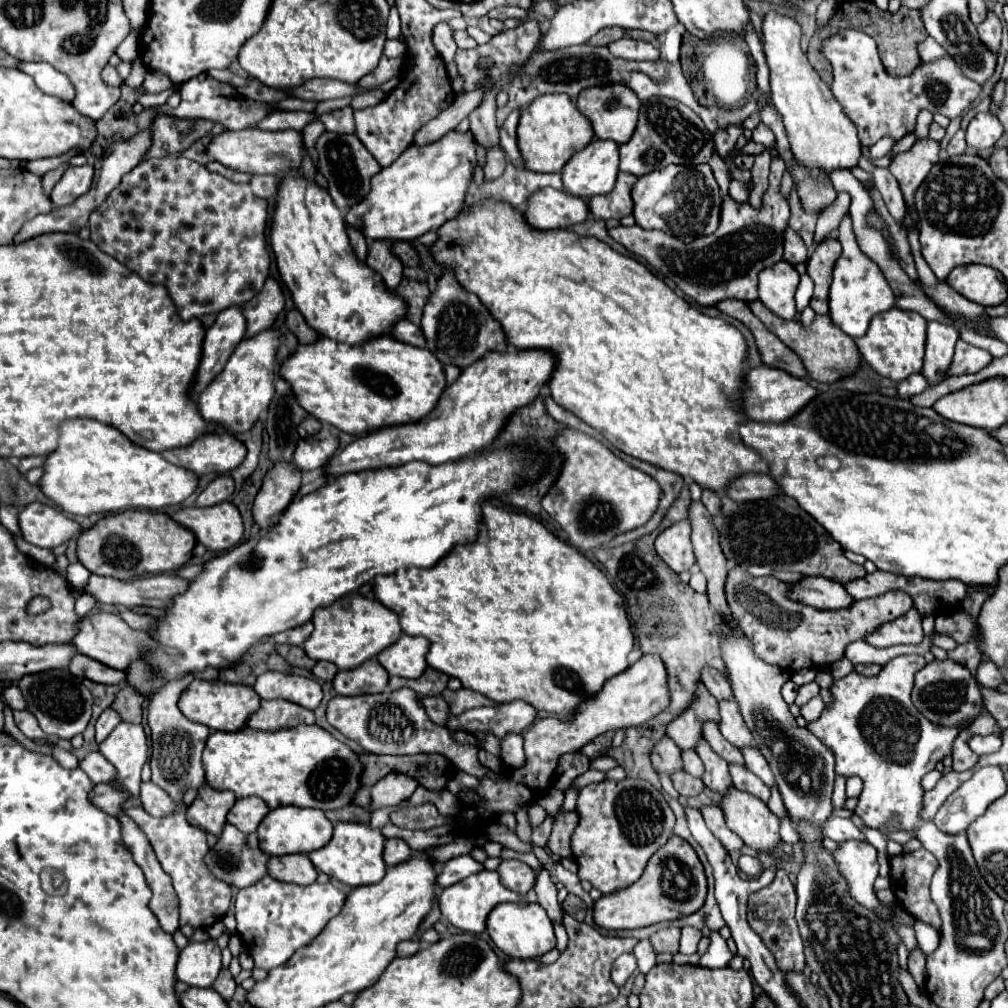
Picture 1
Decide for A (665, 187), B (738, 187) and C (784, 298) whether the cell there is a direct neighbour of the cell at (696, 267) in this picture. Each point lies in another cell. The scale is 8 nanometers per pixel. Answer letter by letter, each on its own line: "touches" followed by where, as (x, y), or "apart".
A: touches (655, 229)
B: touches (736, 200)
C: touches (761, 271)

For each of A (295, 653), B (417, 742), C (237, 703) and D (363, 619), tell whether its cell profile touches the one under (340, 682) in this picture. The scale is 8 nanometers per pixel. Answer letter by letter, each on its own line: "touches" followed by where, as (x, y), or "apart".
A: apart
B: touches (361, 694)
C: apart
D: touches (358, 664)

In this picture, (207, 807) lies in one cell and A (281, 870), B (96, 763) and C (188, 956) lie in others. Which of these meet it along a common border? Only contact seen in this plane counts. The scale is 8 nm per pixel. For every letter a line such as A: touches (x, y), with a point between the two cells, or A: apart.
A: apart
B: apart
C: apart

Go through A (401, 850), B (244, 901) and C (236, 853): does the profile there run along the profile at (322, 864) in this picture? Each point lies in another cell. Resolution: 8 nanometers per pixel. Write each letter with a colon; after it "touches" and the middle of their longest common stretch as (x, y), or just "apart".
A: touches (382, 854)
B: touches (339, 883)
C: apart

